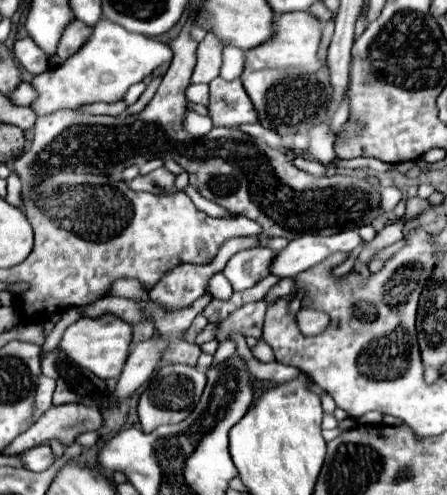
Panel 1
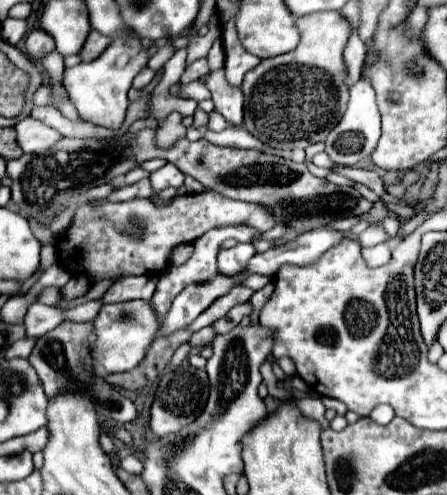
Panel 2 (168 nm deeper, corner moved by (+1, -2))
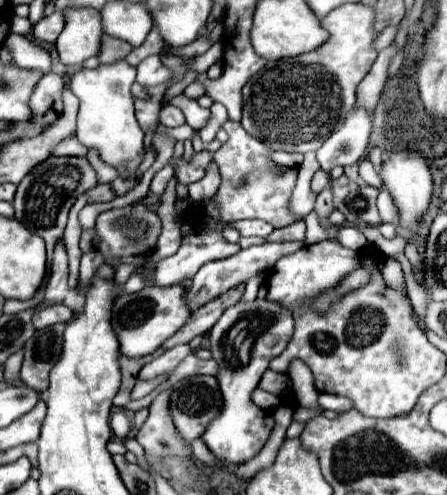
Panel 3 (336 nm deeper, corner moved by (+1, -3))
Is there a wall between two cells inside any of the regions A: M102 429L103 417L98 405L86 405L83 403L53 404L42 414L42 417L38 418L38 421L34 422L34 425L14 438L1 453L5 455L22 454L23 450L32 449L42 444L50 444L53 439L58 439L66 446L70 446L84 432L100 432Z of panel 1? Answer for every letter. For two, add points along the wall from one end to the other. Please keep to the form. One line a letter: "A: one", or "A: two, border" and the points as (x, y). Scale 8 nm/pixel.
A: one

